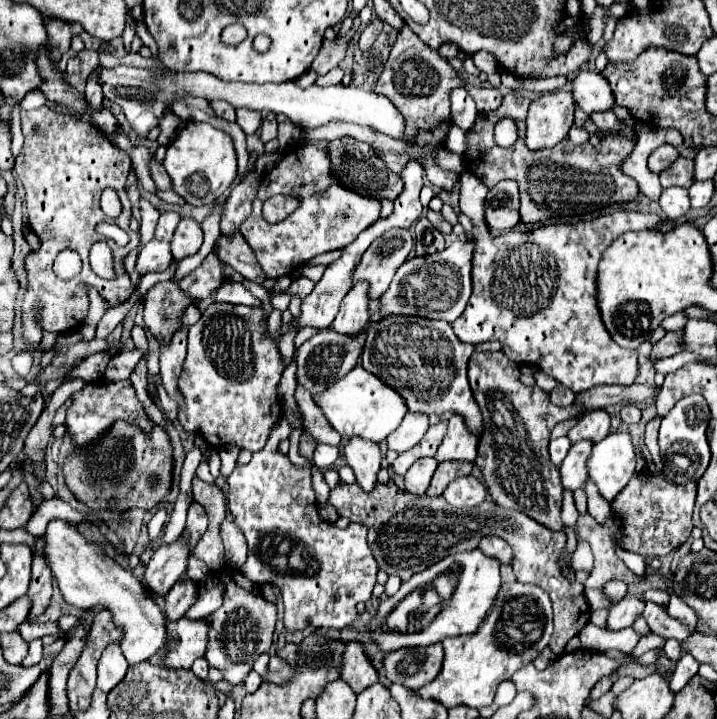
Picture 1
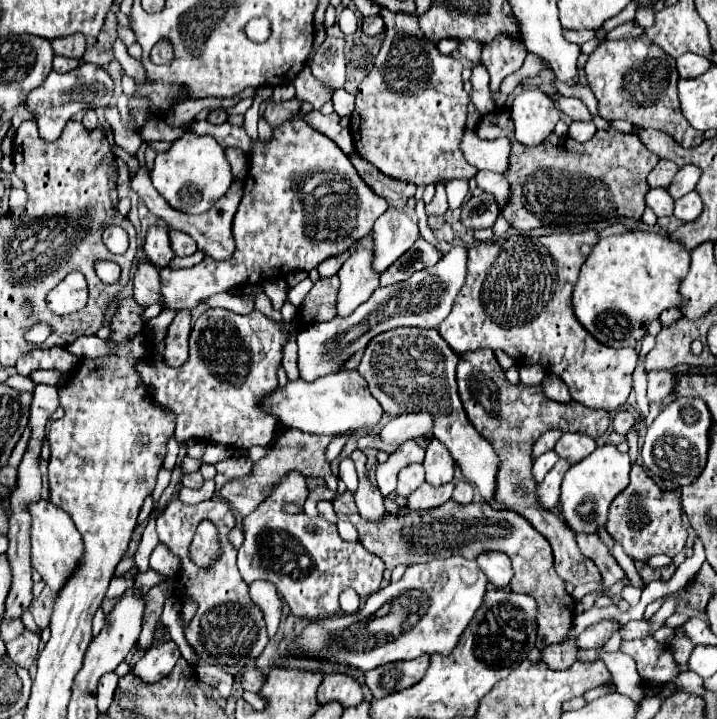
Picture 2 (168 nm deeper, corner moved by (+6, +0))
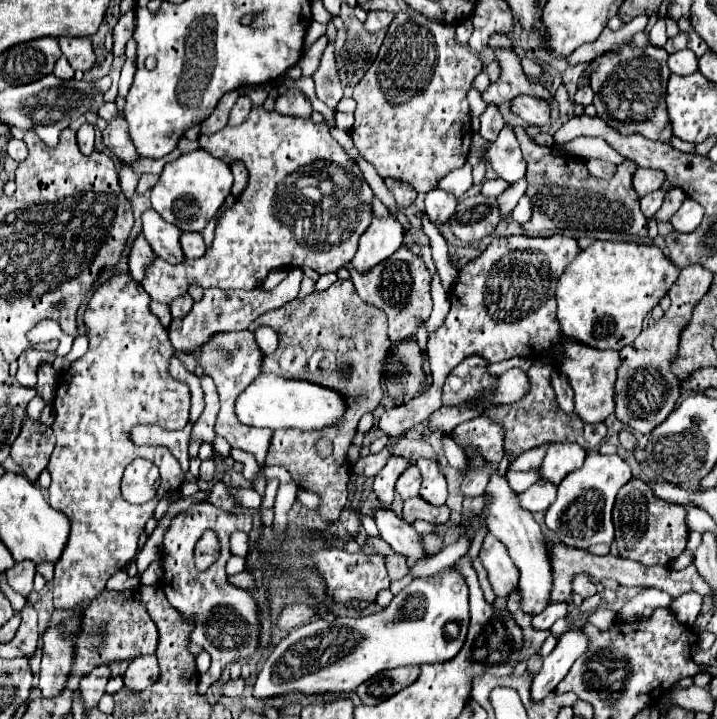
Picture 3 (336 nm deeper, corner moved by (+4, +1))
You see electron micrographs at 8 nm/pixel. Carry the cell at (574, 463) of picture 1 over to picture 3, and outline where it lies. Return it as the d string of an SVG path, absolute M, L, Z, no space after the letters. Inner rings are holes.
M538 480L534 486L530 486L526 492L520 494L520 504L522 504L522 508L526 508L530 512L546 512L548 506L556 498L556 490L558 490L558 486L554 482Z

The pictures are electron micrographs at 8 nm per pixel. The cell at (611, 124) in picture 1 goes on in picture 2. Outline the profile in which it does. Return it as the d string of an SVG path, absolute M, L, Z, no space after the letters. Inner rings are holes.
M550 95L550 99L558 101L558 109L562 113L566 113L570 119L578 121L578 119L584 119L584 121L590 121L590 113L586 109L586 105L576 99L576 97L556 97L556 95Z

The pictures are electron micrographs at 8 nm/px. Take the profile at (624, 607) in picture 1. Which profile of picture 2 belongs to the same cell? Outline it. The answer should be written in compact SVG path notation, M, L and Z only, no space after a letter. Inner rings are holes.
M614 621L594 623L594 625L590 625L584 633L578 635L576 647L578 647L578 649L598 649L598 647L602 647L602 645L612 637L612 633L614 633L616 629L618 629L618 623L614 623Z

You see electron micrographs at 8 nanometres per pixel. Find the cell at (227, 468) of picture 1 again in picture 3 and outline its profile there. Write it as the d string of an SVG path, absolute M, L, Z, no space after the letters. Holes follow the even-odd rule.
M152 562L152 564L140 574L140 582L142 582L142 584L158 584L160 578L162 578L162 574L164 574L162 564L160 564L160 562Z

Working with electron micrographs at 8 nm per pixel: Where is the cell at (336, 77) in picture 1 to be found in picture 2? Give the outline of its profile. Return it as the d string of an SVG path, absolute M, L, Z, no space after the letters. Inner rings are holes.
M304 67L300 71L300 75L294 79L294 87L296 87L296 97L302 101L308 101L314 105L314 109L320 109L324 103L328 103L330 99L326 99L326 89L318 85L316 79L312 79L312 73L308 67Z

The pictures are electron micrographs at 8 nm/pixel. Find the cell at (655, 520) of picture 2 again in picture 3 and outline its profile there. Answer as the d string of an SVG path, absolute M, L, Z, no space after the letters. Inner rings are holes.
M640 478L630 480L618 492L614 504L614 526L616 526L616 546L622 558L636 560L644 566L668 564L672 558L680 556L686 548L688 526L686 526L686 510L680 504L670 504L658 498L646 482Z

